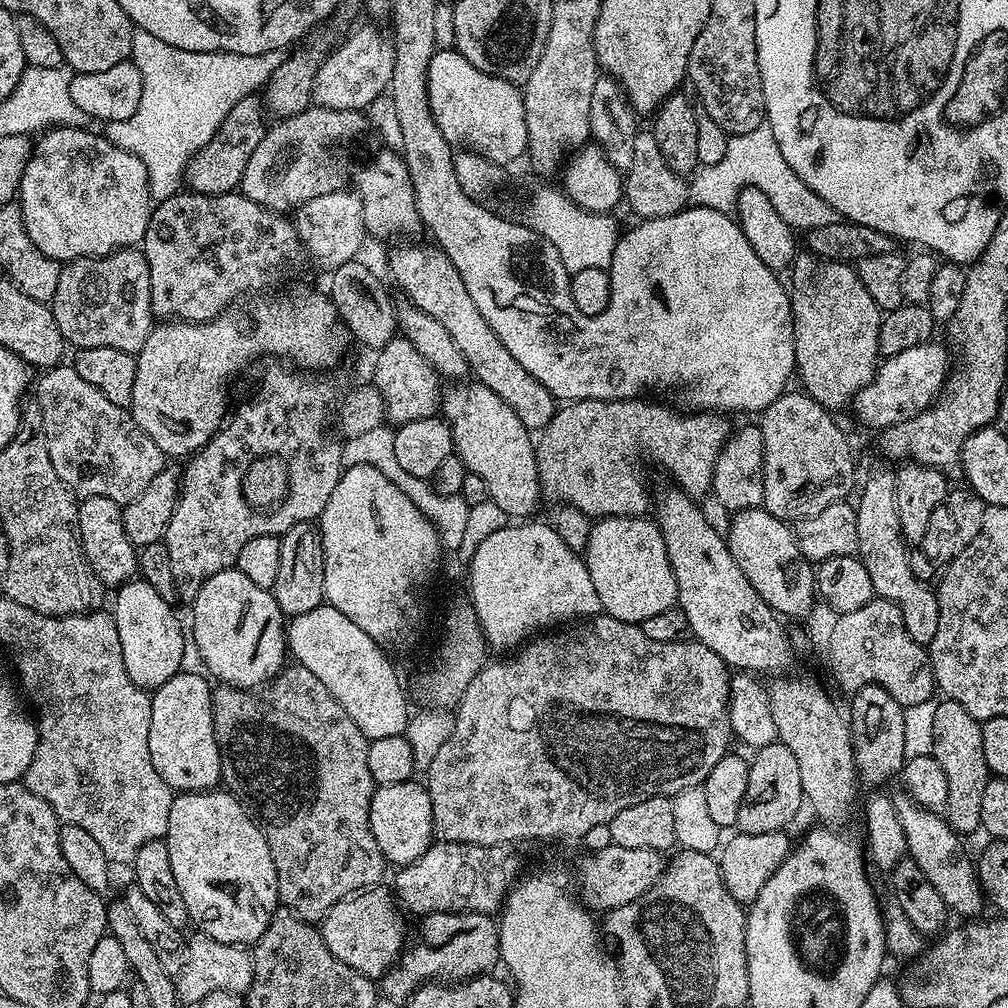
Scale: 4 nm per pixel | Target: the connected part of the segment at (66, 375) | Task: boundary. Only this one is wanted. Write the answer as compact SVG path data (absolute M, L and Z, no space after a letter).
M57 366L49 368L35 385L35 403L42 410L42 422L46 426L46 442L50 450L50 462L54 462L54 470L58 470L58 478L67 488L71 488L77 497L101 496L118 502L121 506L129 504L158 473L166 467L164 453L154 446L154 442L134 422L131 411L122 406L114 406L102 390L90 386L78 374L78 370L71 366Z

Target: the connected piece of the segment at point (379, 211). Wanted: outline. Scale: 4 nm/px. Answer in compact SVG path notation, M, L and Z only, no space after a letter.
M380 150L373 164L360 172L355 191L364 202L364 227L376 236L396 236L399 232L421 231L420 215L416 209L414 186L410 182L403 155L396 150Z

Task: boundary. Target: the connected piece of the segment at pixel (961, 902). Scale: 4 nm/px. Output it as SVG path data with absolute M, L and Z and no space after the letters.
M907 794L893 795L892 805L896 807L898 822L902 822L902 834L906 834L906 856L916 863L918 870L926 874L926 879L938 894L942 894L942 902L960 918L976 918L981 915L982 889L980 878L976 875L973 857L968 857L966 849L960 845L961 837L948 825L947 820L939 812L926 810L912 801Z

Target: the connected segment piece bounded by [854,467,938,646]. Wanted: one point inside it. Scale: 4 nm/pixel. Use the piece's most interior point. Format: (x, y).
(881, 546)

